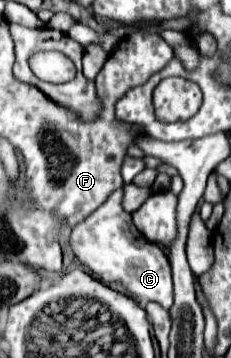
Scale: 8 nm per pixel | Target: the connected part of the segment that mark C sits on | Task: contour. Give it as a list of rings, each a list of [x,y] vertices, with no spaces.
[[[123,191],[111,193],[99,209],[83,219],[71,231],[71,249],[75,259],[85,265],[101,283],[113,287],[135,301],[155,301],[165,309],[173,305],[173,283],[167,255],[153,243],[149,243],[133,225],[131,215],[121,207]]]

